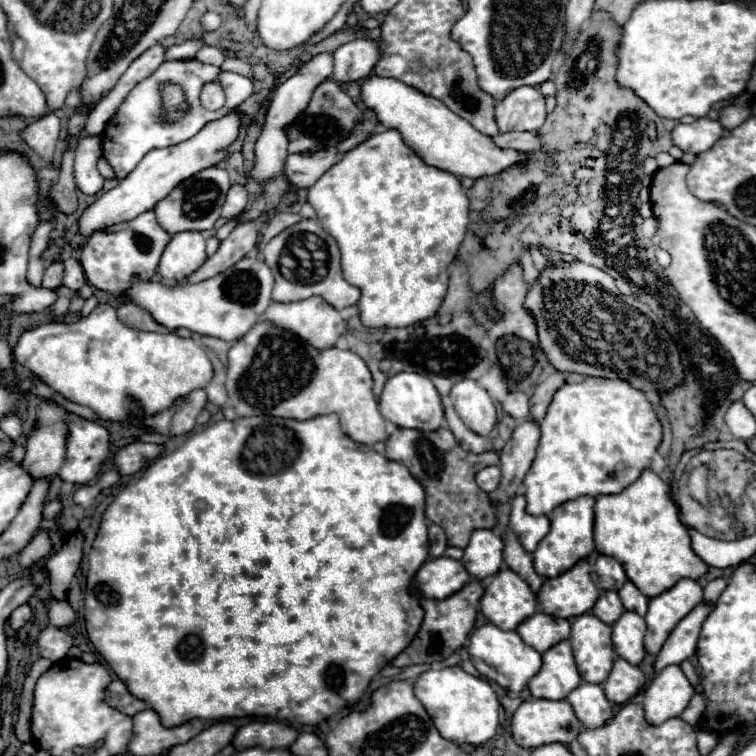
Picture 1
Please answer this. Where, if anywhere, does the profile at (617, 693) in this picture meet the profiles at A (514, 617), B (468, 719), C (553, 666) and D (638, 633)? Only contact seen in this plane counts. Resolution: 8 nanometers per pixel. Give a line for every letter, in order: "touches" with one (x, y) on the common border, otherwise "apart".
A: apart
B: apart
C: apart
D: touches (627, 661)

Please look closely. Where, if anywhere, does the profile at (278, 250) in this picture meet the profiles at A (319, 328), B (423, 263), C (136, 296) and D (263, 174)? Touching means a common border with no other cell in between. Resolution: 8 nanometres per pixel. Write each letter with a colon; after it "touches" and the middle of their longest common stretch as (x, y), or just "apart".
A: touches (312, 296)
B: touches (340, 260)
C: touches (273, 277)
D: apart

